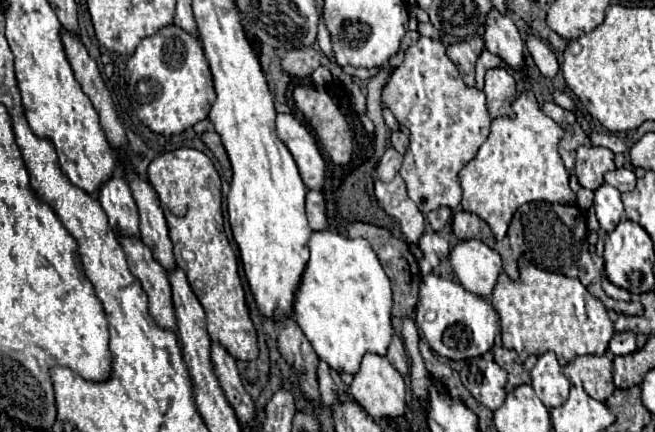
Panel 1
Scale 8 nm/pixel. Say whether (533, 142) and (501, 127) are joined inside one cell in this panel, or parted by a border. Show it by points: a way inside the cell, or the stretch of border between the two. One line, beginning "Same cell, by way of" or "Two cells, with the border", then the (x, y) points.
Same cell, by way of (502, 126)

